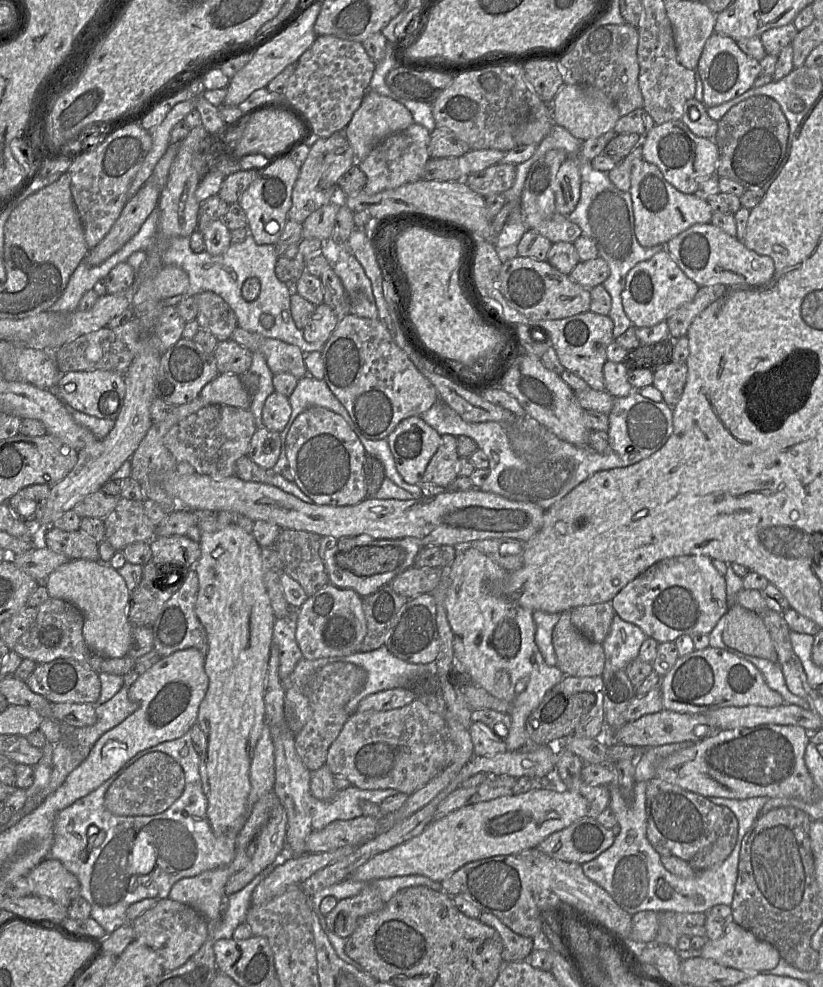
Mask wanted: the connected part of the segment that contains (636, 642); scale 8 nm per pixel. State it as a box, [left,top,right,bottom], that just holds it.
[602,613,646,674]

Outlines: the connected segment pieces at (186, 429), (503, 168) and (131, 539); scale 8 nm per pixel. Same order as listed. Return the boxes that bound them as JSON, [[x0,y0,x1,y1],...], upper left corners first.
[[164,405,257,478],[465,163,516,198],[104,496,155,550]]

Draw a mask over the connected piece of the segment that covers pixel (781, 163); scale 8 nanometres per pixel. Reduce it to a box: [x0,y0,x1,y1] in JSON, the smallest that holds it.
[715,95,793,192]

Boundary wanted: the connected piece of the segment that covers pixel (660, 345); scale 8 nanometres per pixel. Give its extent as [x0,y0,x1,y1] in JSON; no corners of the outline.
[624,338,674,372]

